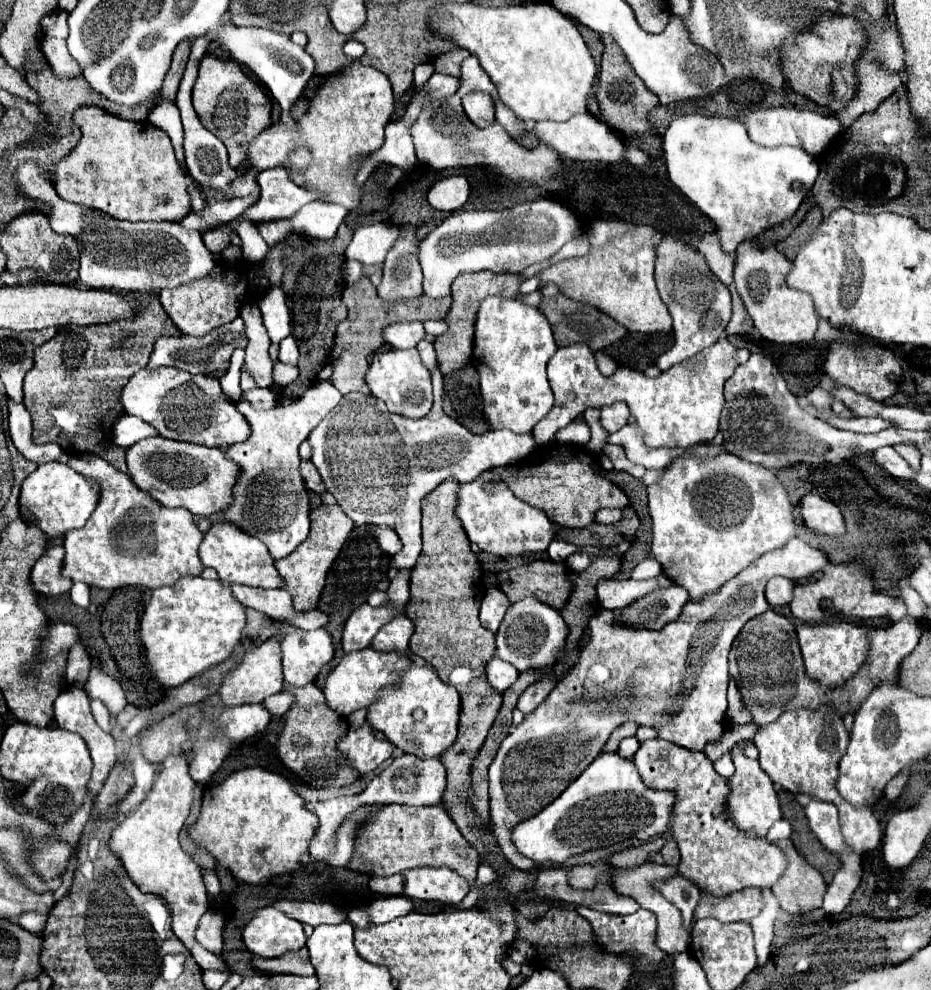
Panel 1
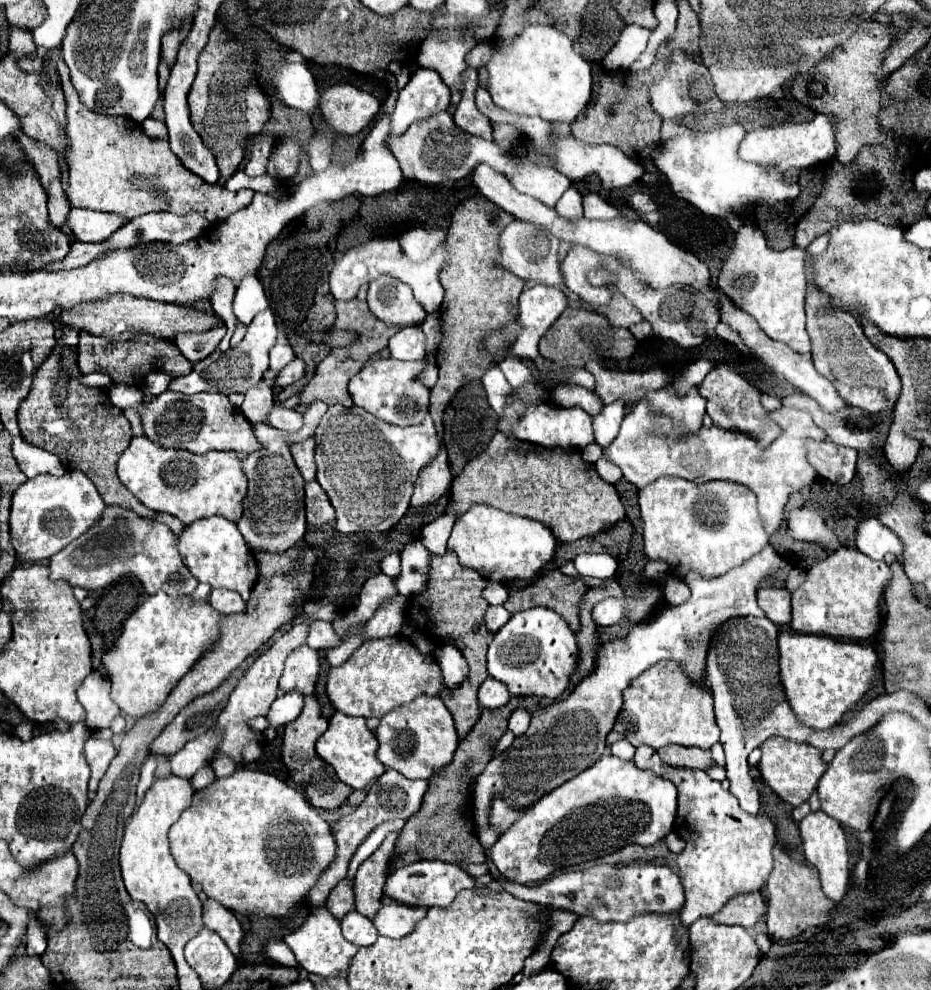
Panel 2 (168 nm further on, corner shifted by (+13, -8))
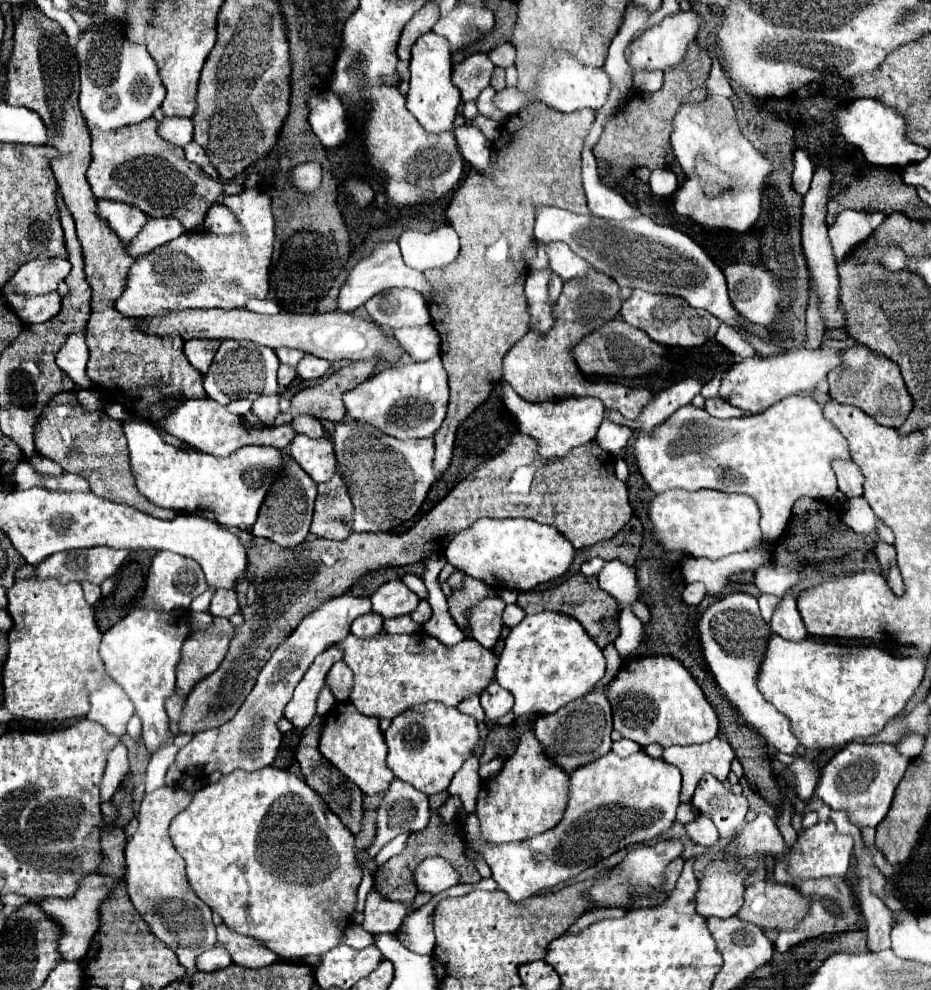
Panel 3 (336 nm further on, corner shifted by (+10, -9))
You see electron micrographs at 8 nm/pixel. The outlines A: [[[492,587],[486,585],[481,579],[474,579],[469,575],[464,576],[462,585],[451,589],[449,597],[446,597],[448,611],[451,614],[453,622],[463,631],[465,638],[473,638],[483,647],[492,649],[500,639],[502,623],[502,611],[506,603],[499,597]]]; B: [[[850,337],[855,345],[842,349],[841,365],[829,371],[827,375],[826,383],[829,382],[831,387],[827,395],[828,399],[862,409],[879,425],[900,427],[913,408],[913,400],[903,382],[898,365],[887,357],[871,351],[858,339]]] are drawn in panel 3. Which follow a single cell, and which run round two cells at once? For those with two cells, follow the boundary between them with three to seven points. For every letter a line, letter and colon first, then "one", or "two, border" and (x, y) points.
A: two, border (497, 593), (480, 600), (468, 612), (468, 623), (472, 637)
B: one

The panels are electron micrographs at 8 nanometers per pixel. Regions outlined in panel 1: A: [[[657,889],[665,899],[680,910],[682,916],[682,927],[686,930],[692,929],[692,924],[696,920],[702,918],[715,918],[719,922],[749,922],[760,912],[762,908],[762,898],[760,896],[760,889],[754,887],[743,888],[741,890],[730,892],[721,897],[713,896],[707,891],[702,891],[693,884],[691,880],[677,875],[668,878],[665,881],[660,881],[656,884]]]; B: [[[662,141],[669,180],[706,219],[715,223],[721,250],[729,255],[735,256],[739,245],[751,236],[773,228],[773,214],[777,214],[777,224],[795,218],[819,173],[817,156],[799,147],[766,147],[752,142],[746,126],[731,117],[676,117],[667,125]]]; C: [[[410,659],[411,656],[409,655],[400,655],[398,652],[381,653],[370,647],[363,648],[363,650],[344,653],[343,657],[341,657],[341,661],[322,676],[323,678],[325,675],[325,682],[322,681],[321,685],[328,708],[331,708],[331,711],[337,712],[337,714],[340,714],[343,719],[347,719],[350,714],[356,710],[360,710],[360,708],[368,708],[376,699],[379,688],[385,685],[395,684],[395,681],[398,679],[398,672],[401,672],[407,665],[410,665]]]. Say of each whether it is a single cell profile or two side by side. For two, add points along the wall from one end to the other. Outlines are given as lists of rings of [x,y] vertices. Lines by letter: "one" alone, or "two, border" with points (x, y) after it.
A: two, border (701, 890), (698, 902), (692, 912), (694, 920)
B: one
C: one

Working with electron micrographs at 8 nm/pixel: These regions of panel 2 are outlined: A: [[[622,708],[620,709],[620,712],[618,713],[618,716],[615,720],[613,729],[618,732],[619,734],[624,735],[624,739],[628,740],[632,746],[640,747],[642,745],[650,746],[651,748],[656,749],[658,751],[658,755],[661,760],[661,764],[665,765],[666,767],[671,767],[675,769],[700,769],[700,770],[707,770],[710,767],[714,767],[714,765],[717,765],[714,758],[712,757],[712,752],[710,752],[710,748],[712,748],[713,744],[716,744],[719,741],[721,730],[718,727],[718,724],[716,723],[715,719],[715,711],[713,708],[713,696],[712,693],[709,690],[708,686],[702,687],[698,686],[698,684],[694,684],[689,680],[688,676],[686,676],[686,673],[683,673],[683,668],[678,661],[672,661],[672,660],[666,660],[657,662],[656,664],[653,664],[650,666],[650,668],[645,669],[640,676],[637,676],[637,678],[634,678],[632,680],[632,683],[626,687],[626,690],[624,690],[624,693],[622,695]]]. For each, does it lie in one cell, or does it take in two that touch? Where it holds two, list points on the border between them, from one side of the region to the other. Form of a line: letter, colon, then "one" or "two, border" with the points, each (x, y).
A: two, border (709, 749), (671, 743), (656, 750)

